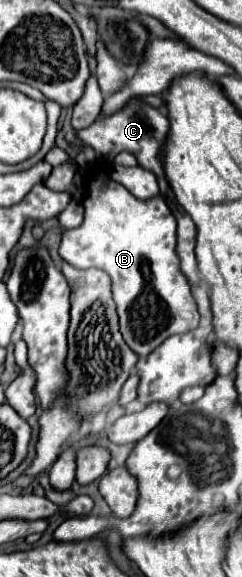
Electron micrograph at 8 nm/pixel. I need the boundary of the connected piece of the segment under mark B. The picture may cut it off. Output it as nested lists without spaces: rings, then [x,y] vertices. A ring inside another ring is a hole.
[[[97,168],[83,172],[83,184],[87,192],[83,206],[71,200],[59,214],[59,224],[71,228],[63,232],[59,252],[75,268],[99,268],[109,274],[121,334],[127,346],[137,356],[147,356],[167,336],[195,330],[199,326],[199,310],[179,270],[175,252],[177,222],[165,200],[161,196],[139,200],[123,184],[111,180],[107,172]]]

